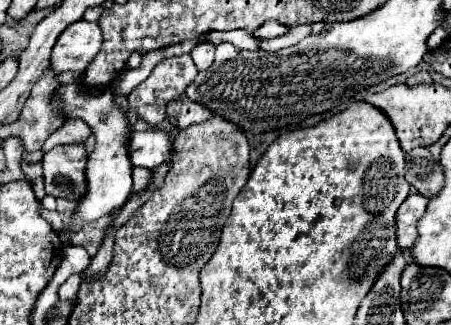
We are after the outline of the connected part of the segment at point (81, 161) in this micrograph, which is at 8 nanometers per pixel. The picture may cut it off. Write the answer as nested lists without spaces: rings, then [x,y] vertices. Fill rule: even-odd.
[[[84,143],[58,145],[44,153],[44,185],[46,193],[54,197],[68,197],[78,201],[84,193],[84,169],[86,169],[86,147]]]

